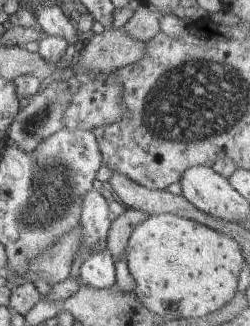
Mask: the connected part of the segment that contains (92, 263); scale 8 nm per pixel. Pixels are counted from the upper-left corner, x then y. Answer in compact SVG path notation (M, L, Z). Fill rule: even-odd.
M110 252L92 254L80 268L84 284L94 289L108 289L116 284L116 263Z

